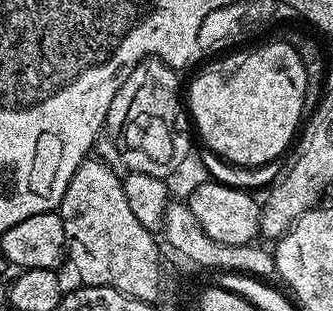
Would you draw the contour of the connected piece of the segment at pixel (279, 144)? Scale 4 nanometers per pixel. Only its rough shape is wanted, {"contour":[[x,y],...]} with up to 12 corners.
{"contour":[[267,43],[233,77],[196,74],[191,115],[241,167],[278,160],[304,118],[305,65]]}

